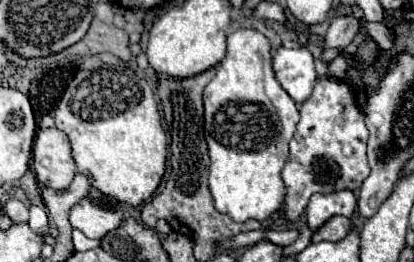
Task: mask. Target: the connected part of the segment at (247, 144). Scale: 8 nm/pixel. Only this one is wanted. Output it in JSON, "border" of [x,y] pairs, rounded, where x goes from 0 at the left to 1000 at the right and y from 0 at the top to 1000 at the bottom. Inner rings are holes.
{"border":[[[618,111],[560,118],[551,134],[546,218],[527,240],[522,294],[493,340],[493,500],[507,576],[507,737],[517,752],[522,798],[565,836],[570,851],[589,851],[599,836],[647,836],[662,805],[681,790],[691,744],[676,653],[696,615],[696,546],[710,523],[725,431],[710,378],[681,340],[681,324],[662,294],[652,187],[657,179],[647,141]]]}

